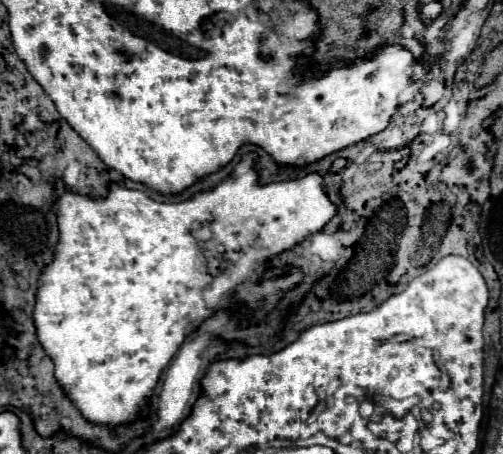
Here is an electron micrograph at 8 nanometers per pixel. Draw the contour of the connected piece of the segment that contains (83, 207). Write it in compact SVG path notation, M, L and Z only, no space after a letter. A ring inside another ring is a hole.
M254 155L244 157L236 169L234 169L234 177L222 181L216 189L208 191L208 193L200 193L188 201L182 203L156 203L152 201L146 193L142 191L134 191L134 189L124 189L120 185L110 185L110 195L106 199L90 199L90 197L82 197L82 195L74 195L74 193L66 193L64 191L64 183L58 181L58 193L60 199L54 203L56 211L58 211L58 229L60 229L60 241L58 241L58 255L54 259L54 263L50 263L50 267L46 267L46 271L42 271L40 281L44 283L38 289L36 295L36 307L34 307L34 323L36 323L36 335L42 343L42 347L46 347L46 353L54 359L54 375L58 379L58 383L62 383L62 387L66 389L66 393L70 395L70 399L74 399L76 407L82 411L84 419L90 419L92 423L104 423L104 425L120 425L120 423L128 423L134 421L138 417L138 413L146 407L144 399L148 395L152 395L156 381L160 377L160 371L170 363L170 359L174 357L174 353L178 351L180 343L186 337L186 329L190 323L194 323L194 319L202 319L210 315L210 309L206 307L206 301L202 299L202 291L210 287L212 279L220 273L226 273L230 267L222 267L220 259L230 259L230 263L238 261L250 247L260 249L260 251L270 251L270 255L278 255L284 249L290 249L292 245L296 245L298 241L306 239L310 233L320 231L330 217L336 213L334 205L330 203L328 195L324 193L322 187L322 177L318 177L316 173L310 173L302 179L296 181L282 181L282 183L272 183L272 185L256 185L258 173L252 169L252 163L256 161ZM200 227L208 227L212 231L212 239L210 241L200 241L192 235L194 229Z

